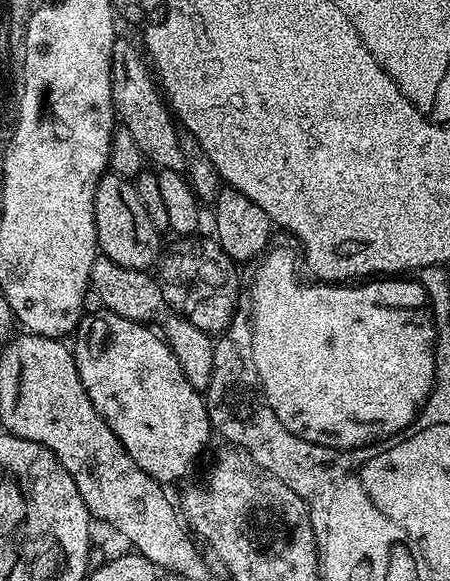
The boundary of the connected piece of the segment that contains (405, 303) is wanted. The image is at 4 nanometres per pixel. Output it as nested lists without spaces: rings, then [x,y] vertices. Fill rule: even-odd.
[[[271,247],[257,261],[258,269],[250,280],[250,318],[251,330],[248,347],[248,360],[254,363],[254,372],[258,375],[258,384],[262,387],[261,399],[284,422],[292,434],[304,438],[313,444],[323,444],[329,448],[349,450],[365,448],[375,442],[388,440],[398,432],[403,432],[416,419],[430,392],[434,388],[434,313],[426,299],[424,286],[417,278],[374,278],[369,282],[358,282],[353,286],[339,286],[334,282],[313,282],[298,288],[298,264],[294,256],[286,248]],[[332,412],[340,414],[344,422],[348,422],[348,440],[326,440],[324,442],[324,424],[332,424]]]

